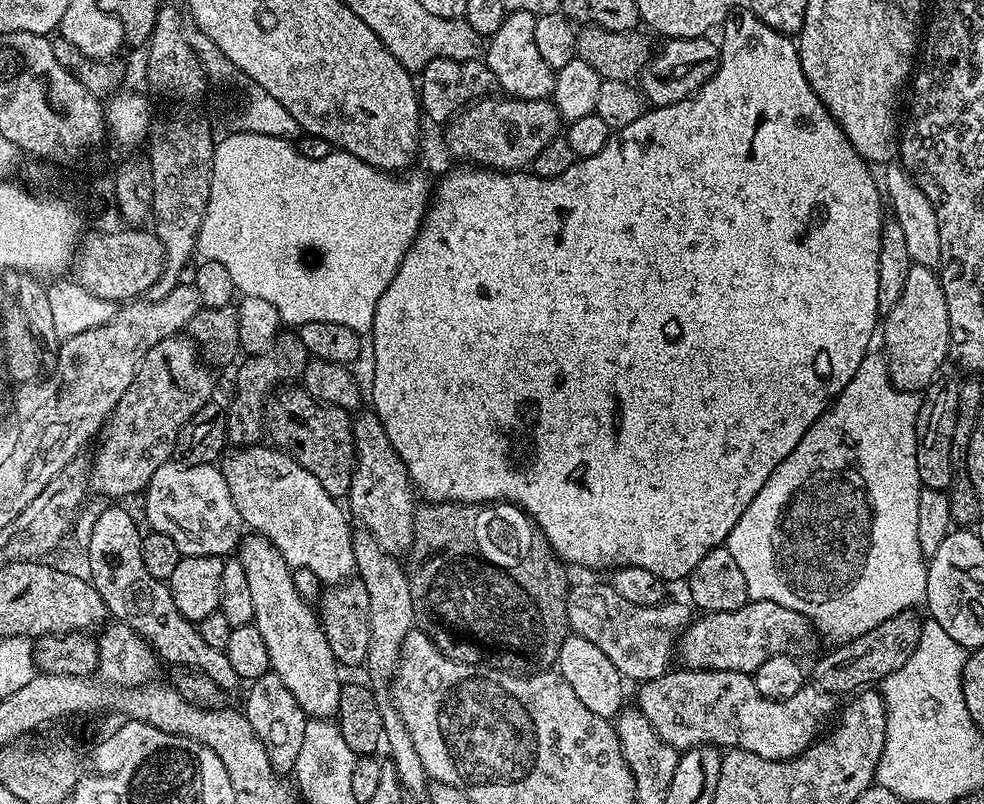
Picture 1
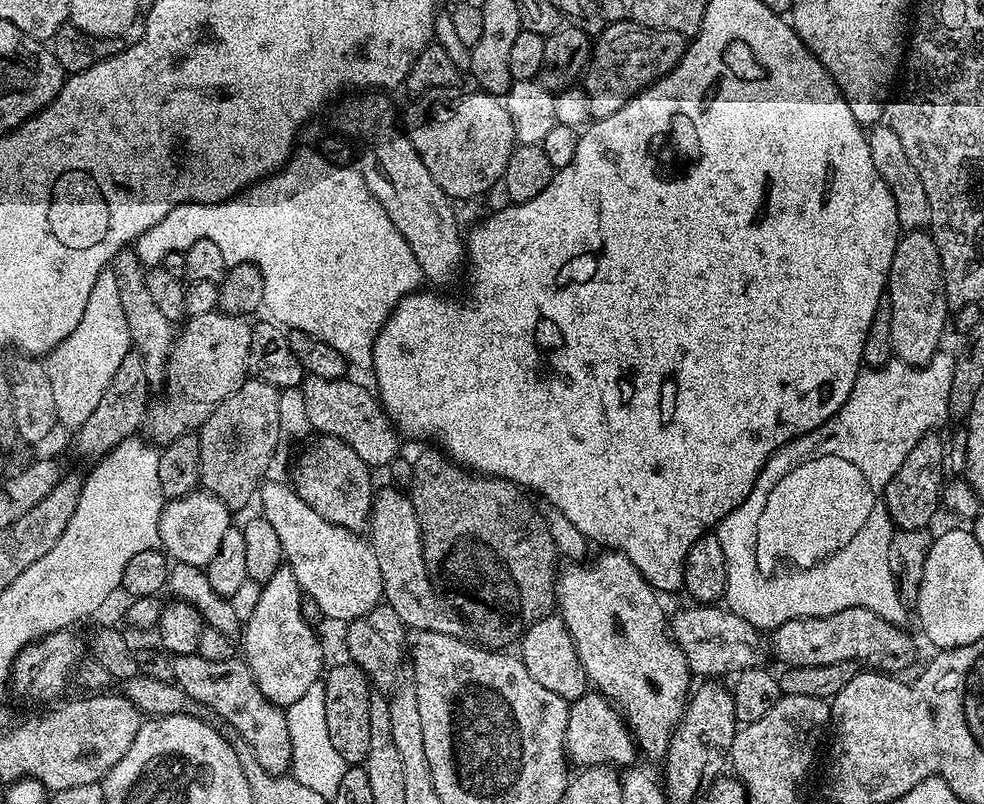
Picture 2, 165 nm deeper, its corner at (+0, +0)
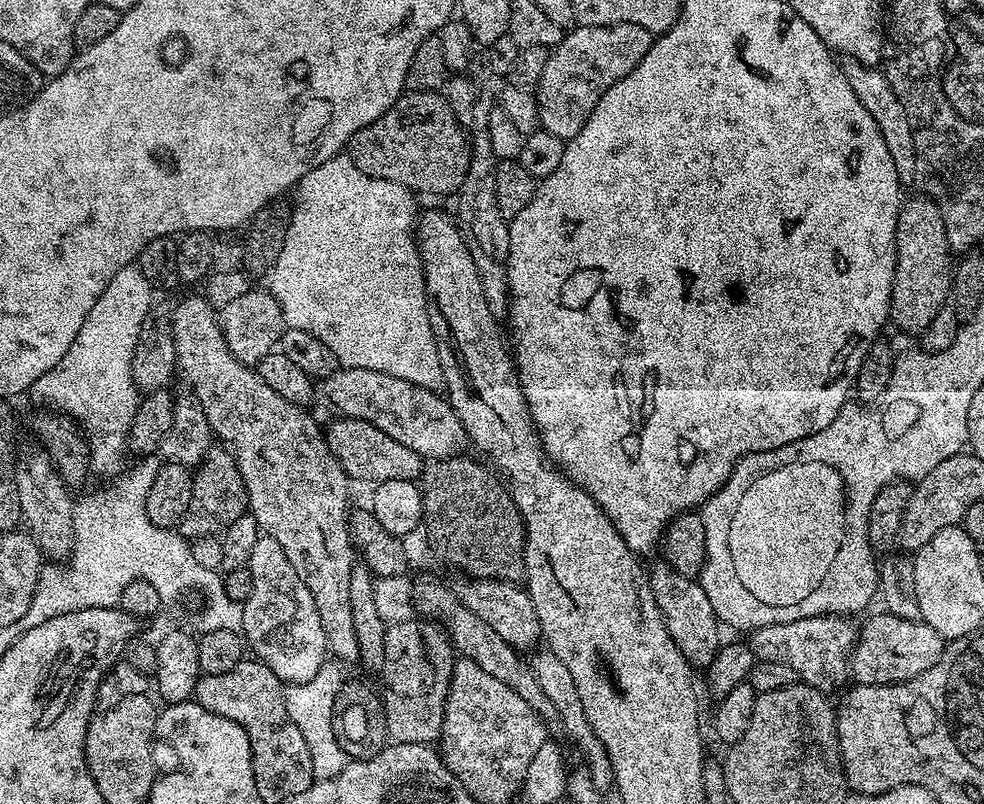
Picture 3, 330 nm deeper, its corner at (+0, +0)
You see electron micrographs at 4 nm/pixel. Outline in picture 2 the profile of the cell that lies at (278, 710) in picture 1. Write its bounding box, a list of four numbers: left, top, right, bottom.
[242,566,326,706]

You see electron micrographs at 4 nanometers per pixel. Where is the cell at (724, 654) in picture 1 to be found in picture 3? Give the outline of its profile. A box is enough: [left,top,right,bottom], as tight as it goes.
[850,610,945,684]

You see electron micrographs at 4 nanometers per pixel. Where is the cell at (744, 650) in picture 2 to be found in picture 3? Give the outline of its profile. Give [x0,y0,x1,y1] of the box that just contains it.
[746,616,858,694]

